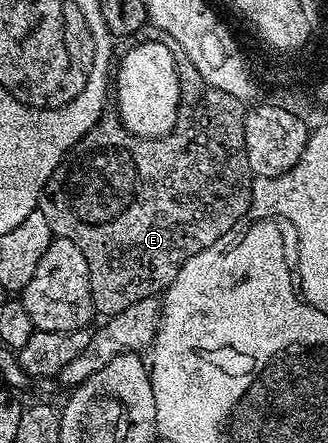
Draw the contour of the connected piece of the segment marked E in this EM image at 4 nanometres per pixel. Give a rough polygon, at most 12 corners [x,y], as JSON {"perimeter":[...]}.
{"perimeter":[[248,106],[179,109],[167,149],[104,112],[37,211],[104,318],[247,216]]}

